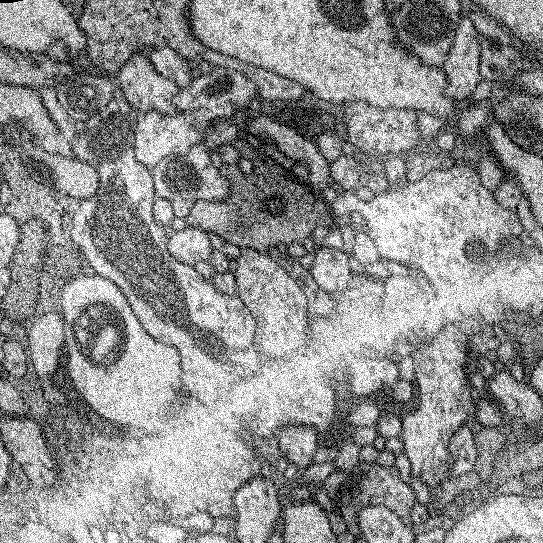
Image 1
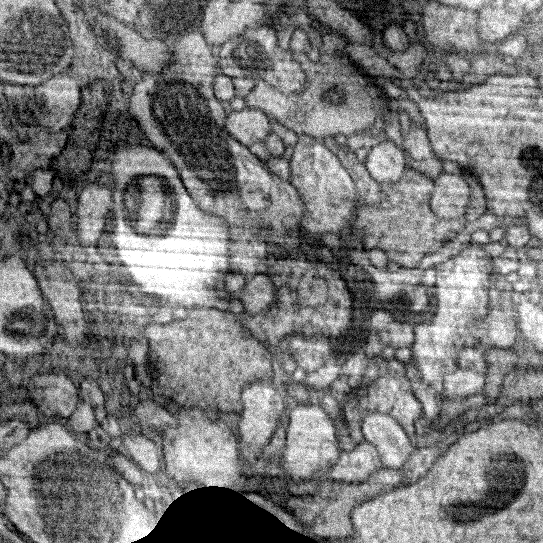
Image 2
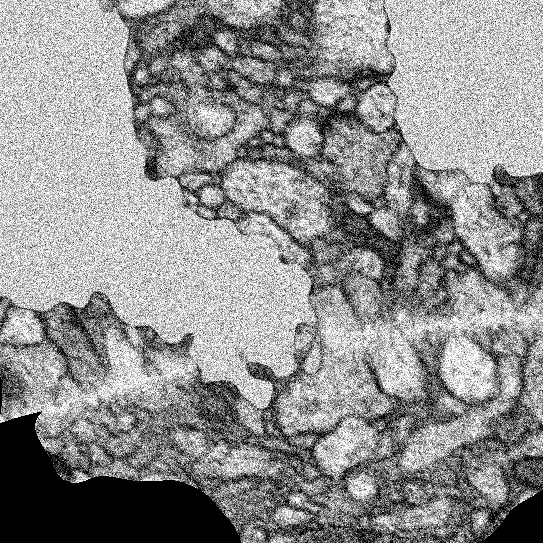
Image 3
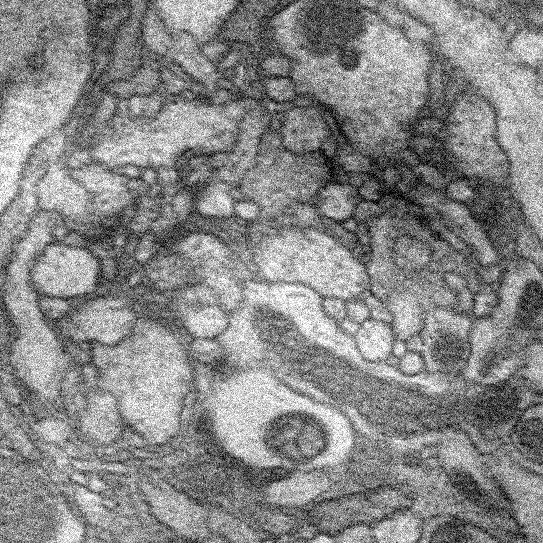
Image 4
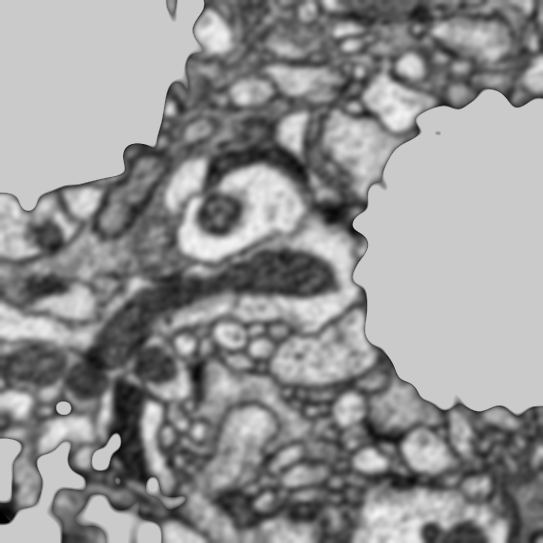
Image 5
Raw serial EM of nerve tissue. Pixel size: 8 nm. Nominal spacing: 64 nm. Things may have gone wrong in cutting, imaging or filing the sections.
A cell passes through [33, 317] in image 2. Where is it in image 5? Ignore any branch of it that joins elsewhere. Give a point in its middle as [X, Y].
[211, 35]

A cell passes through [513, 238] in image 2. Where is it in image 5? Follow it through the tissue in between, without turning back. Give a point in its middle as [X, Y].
[477, 487]

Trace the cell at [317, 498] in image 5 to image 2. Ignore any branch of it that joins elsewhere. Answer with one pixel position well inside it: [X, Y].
[408, 62]

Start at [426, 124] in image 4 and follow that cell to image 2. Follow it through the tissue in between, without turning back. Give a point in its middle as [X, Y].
[459, 66]

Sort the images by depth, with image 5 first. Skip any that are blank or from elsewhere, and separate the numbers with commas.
5, 3, 4, 1, 2

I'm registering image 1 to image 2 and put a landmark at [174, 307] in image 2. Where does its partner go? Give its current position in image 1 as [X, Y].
[137, 436]

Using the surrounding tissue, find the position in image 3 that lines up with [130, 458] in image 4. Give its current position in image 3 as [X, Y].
[288, 457]

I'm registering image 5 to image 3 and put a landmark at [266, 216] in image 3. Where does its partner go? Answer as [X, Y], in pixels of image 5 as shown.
[316, 331]

